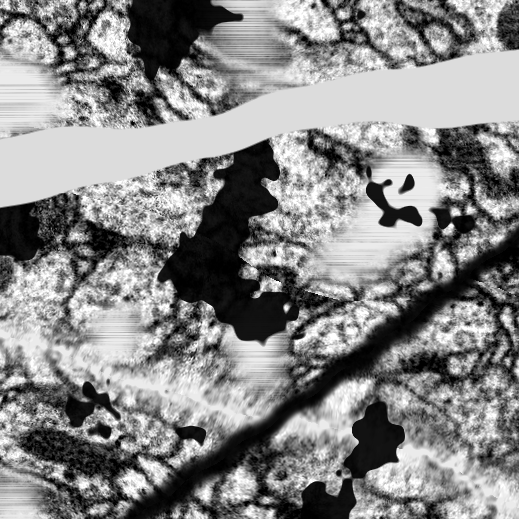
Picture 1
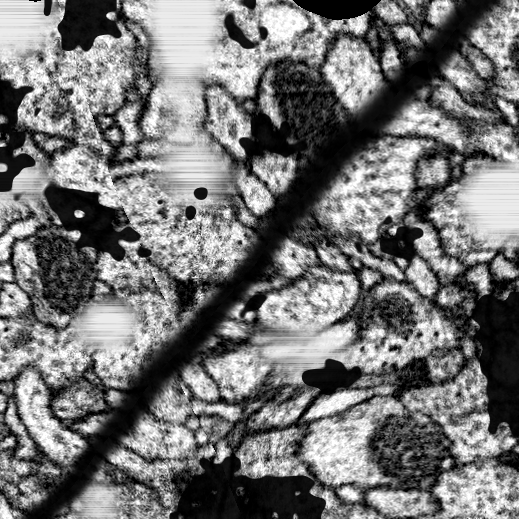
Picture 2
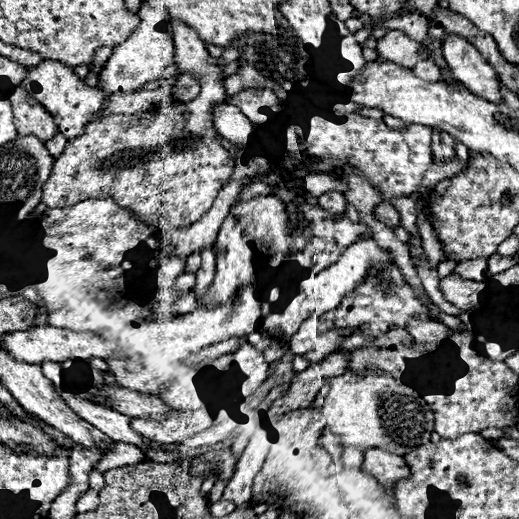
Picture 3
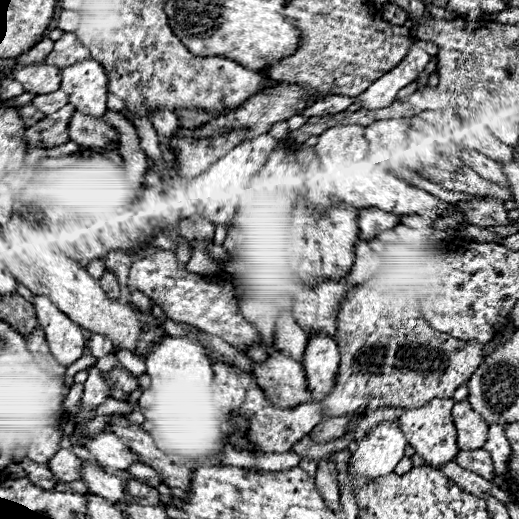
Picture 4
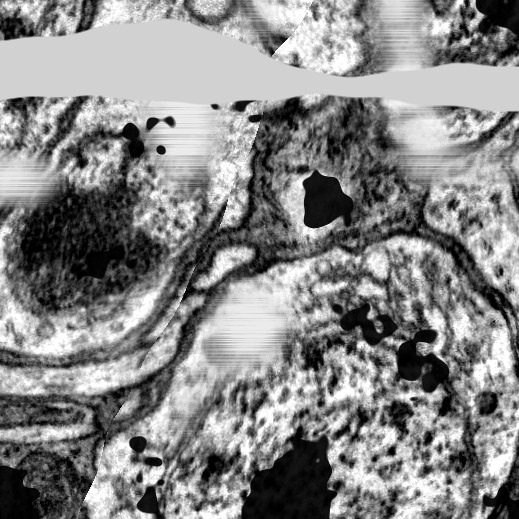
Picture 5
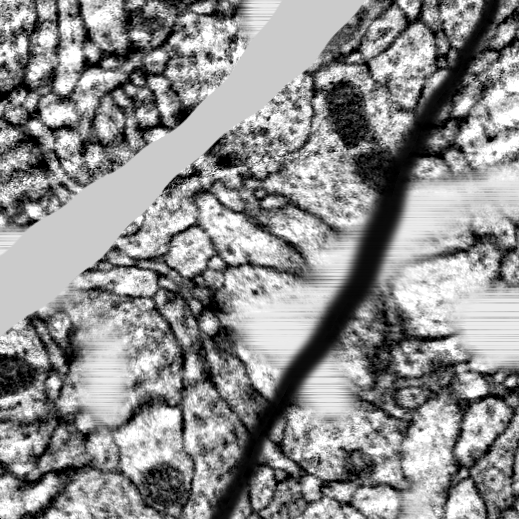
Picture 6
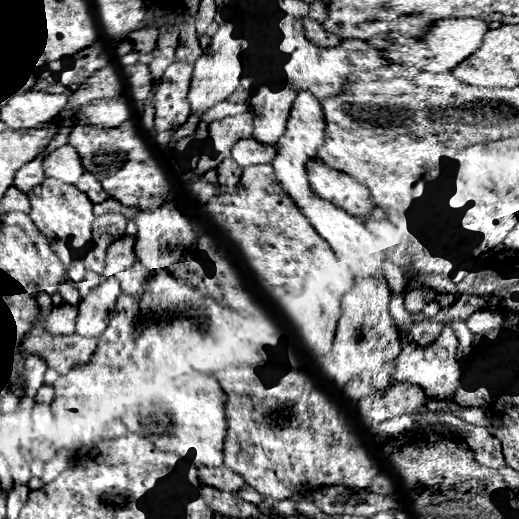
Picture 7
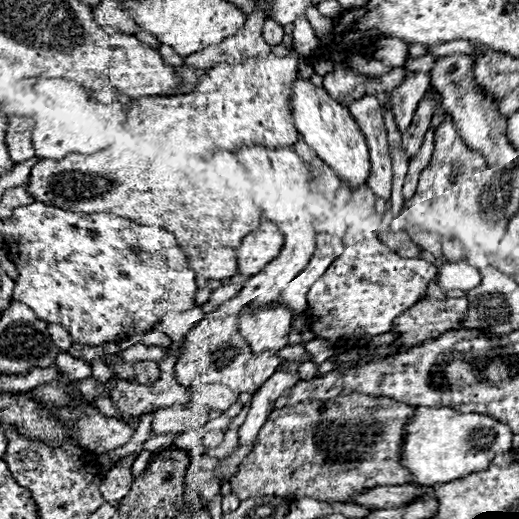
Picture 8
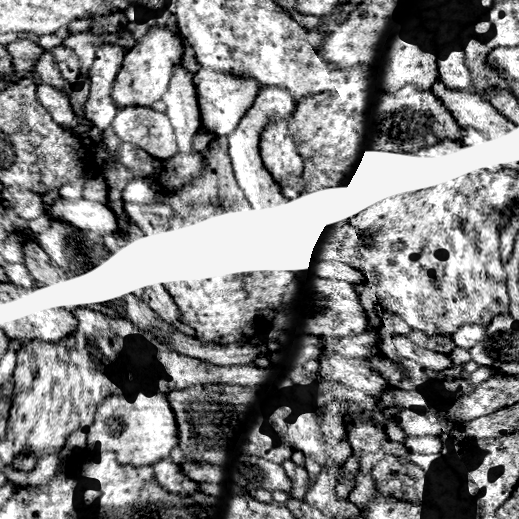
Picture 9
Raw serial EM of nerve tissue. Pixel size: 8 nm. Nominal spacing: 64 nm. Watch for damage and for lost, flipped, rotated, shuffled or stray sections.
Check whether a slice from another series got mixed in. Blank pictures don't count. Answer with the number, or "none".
5

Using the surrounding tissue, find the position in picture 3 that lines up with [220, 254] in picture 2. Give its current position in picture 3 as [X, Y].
[186, 183]

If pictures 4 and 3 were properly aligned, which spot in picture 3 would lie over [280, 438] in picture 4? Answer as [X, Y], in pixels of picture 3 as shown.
[246, 68]

